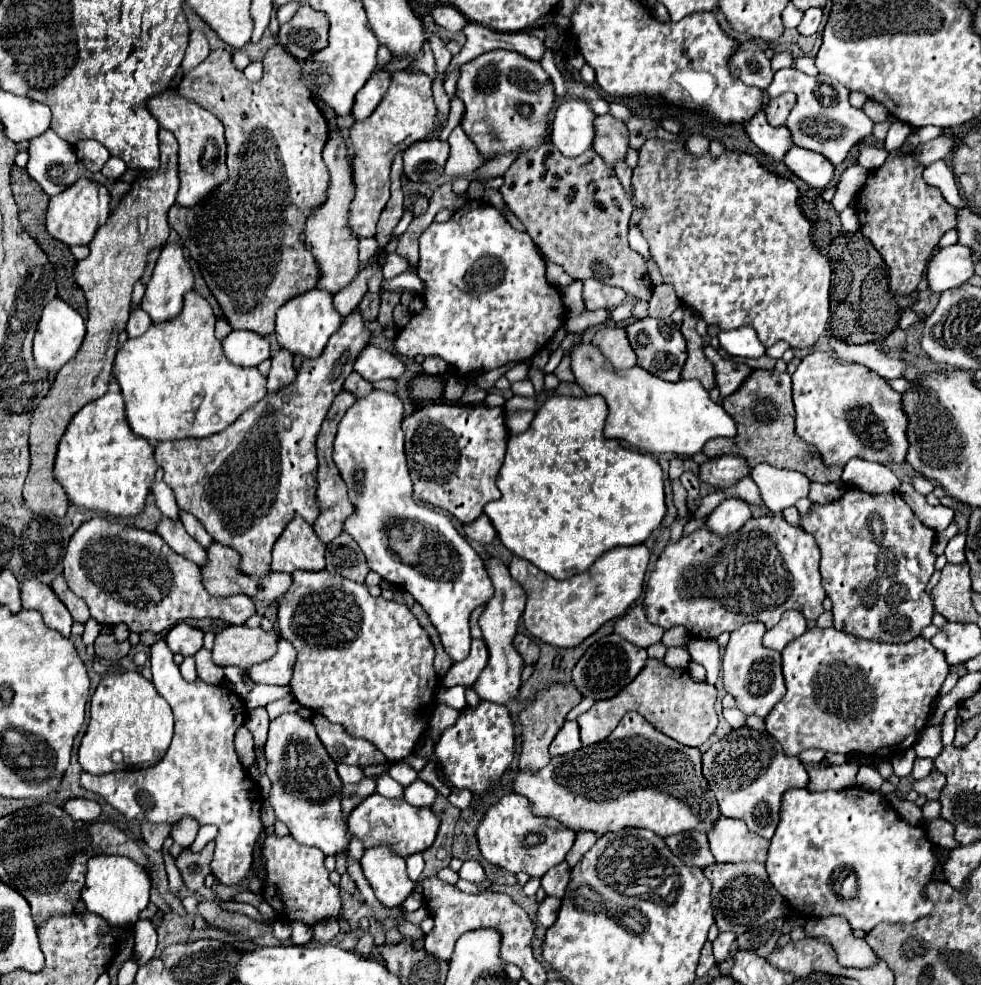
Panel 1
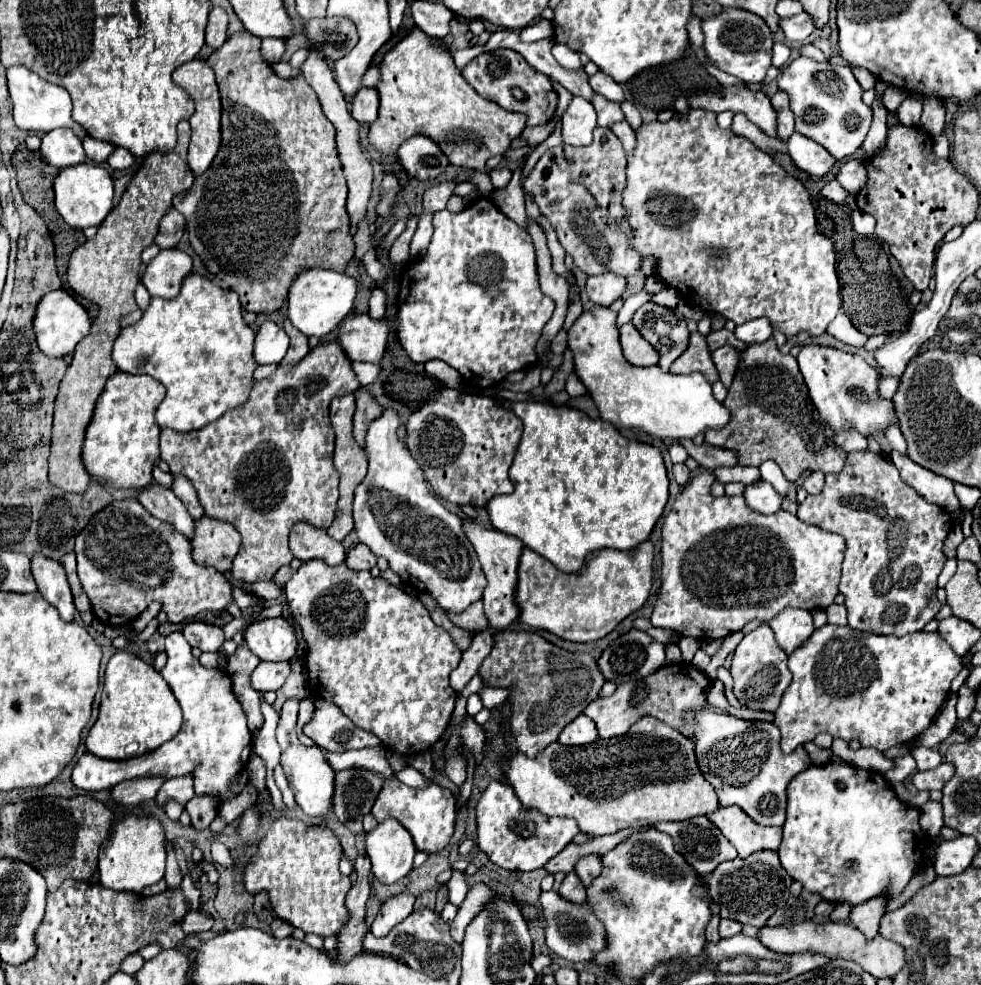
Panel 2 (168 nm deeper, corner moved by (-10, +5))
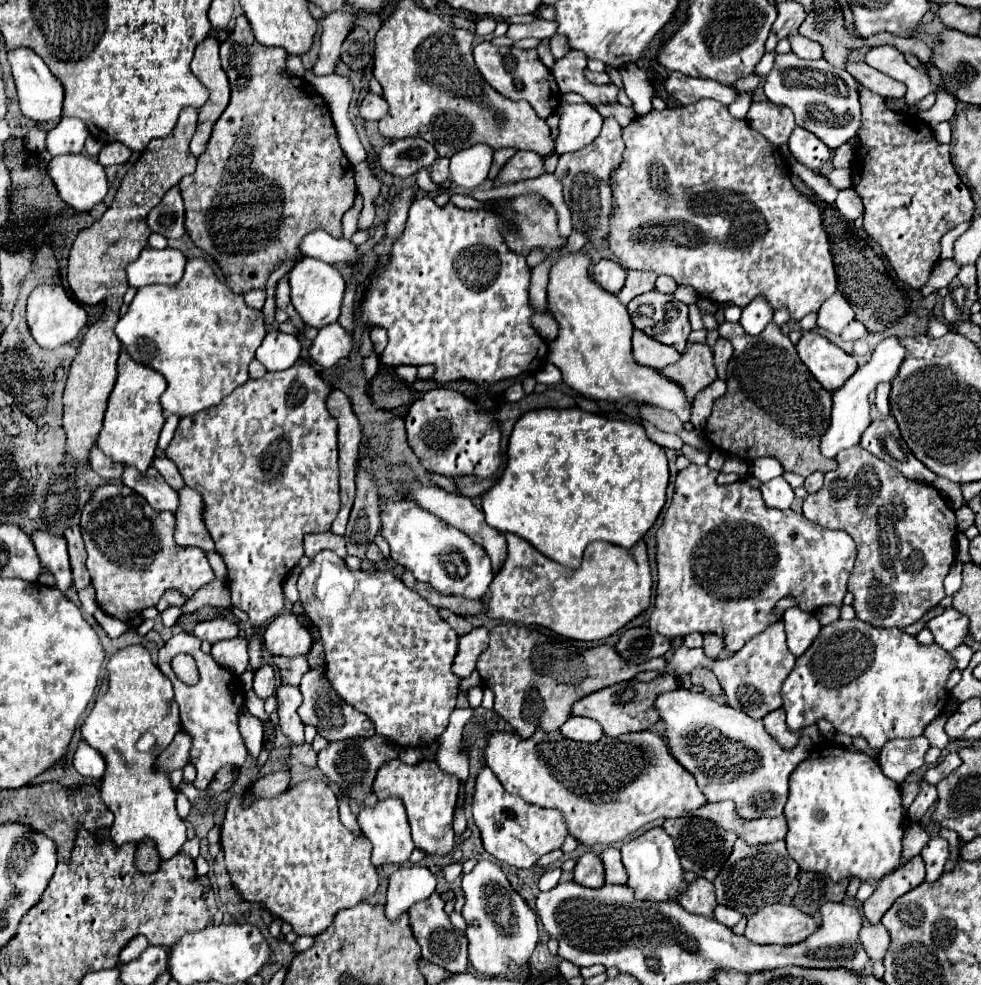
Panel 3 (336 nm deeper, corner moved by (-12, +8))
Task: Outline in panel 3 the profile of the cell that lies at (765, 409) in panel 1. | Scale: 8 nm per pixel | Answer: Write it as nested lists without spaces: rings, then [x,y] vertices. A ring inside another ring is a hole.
[[[723,322],[717,328],[719,336],[733,344],[733,356],[727,368],[727,392],[713,402],[713,412],[707,418],[705,432],[713,446],[725,454],[739,456],[745,462],[753,462],[761,456],[775,456],[785,470],[809,476],[815,470],[829,472],[837,468],[835,458],[825,458],[819,452],[821,436],[831,424],[831,394],[813,380],[813,374],[799,360],[795,346],[781,330],[771,322],[759,336],[747,336],[739,324]]]

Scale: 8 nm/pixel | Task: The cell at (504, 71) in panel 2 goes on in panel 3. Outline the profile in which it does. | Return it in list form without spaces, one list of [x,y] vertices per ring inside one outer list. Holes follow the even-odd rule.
[[[483,42],[473,48],[473,58],[479,74],[485,78],[485,82],[495,88],[501,96],[509,100],[525,100],[533,106],[533,110],[545,120],[549,114],[559,108],[559,98],[561,92],[551,76],[551,72],[541,64],[537,50],[521,50],[521,48],[509,48],[509,46],[499,46],[497,50],[493,48],[493,56],[483,56]]]

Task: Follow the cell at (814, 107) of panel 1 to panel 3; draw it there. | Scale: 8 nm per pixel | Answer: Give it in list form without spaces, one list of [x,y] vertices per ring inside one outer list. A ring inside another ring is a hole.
[[[779,54],[763,90],[773,104],[793,110],[797,126],[813,132],[833,150],[857,136],[863,126],[857,80],[847,70],[837,68],[827,60],[803,60],[795,54]]]

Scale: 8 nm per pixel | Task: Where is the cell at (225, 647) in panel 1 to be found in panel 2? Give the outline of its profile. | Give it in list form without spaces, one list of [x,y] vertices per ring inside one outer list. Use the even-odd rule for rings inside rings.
[[[261,619],[245,631],[249,649],[261,661],[291,661],[297,653],[295,629],[283,619]]]

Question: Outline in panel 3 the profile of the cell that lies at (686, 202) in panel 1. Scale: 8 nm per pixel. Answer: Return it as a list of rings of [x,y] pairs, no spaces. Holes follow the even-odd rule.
[[[699,100],[697,104],[691,104],[691,106],[667,108],[663,112],[651,110],[645,116],[637,116],[623,130],[623,140],[627,148],[623,152],[623,164],[617,168],[613,176],[615,208],[611,216],[611,234],[609,234],[609,248],[617,256],[623,268],[653,270],[655,274],[671,276],[677,284],[695,288],[699,298],[705,298],[717,304],[735,304],[739,308],[745,308],[757,296],[763,296],[773,310],[787,308],[793,322],[799,322],[803,316],[811,312],[819,312],[821,304],[837,292],[837,274],[835,274],[835,264],[831,256],[831,244],[829,244],[827,232],[823,230],[819,208],[791,184],[785,172],[787,166],[783,162],[779,148],[775,148],[763,134],[755,132],[747,124],[747,120],[735,120],[727,112],[727,106],[715,100]]]

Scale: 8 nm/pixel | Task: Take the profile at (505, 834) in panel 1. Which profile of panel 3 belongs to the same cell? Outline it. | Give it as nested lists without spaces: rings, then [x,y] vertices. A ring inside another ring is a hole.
[[[487,766],[477,776],[473,796],[473,818],[481,832],[485,850],[499,862],[505,862],[515,868],[531,868],[541,856],[561,848],[561,844],[569,836],[567,824],[559,810],[539,808],[519,796],[507,794],[499,778],[495,778]]]

